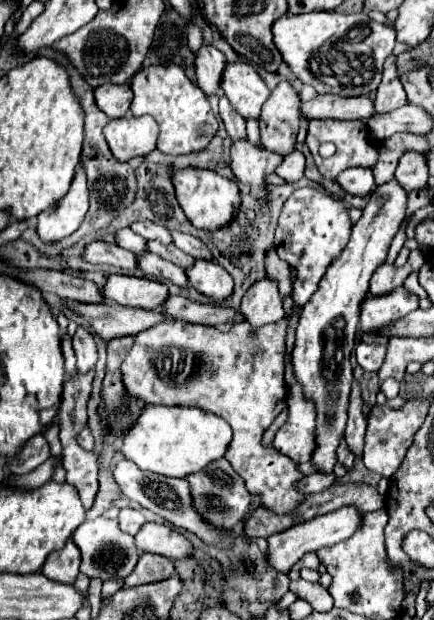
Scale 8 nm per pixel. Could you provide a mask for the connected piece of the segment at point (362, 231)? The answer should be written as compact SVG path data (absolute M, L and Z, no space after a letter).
M395 178L373 190L367 206L363 208L363 216L353 224L351 240L343 248L343 254L331 262L323 282L319 282L319 290L311 296L311 302L303 306L299 316L293 366L297 382L305 390L305 398L317 408L317 448L311 462L315 462L319 472L331 472L337 464L335 450L347 424L347 402L353 382L349 356L355 344L361 302L369 290L371 274L385 262L391 240L405 218L405 204L407 192Z

